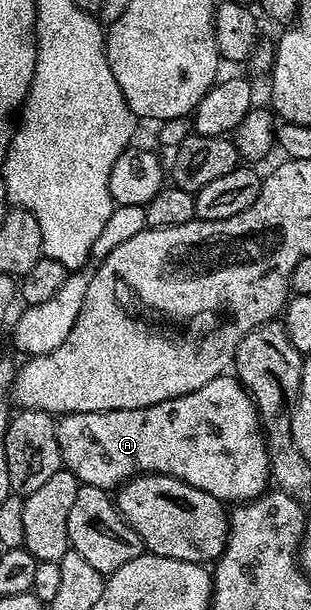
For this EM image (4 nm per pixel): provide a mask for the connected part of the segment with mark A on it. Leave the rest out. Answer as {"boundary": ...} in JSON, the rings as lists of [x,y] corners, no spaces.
{"boundary":[[[228,372],[219,374],[214,380],[210,380],[210,384],[202,384],[202,388],[198,388],[186,396],[178,396],[174,400],[162,400],[162,404],[150,404],[146,408],[122,408],[121,410],[111,410],[110,412],[65,414],[57,421],[56,431],[58,432],[58,442],[62,452],[62,460],[64,461],[63,469],[72,473],[85,486],[93,486],[94,488],[102,488],[112,492],[123,486],[124,483],[129,482],[131,478],[138,477],[139,474],[169,474],[194,488],[202,488],[202,492],[210,492],[210,496],[219,498],[225,504],[250,502],[253,498],[260,497],[270,486],[268,445],[264,439],[264,427],[260,424],[260,413],[256,411],[256,402],[247,388],[242,385],[240,379]]]}

